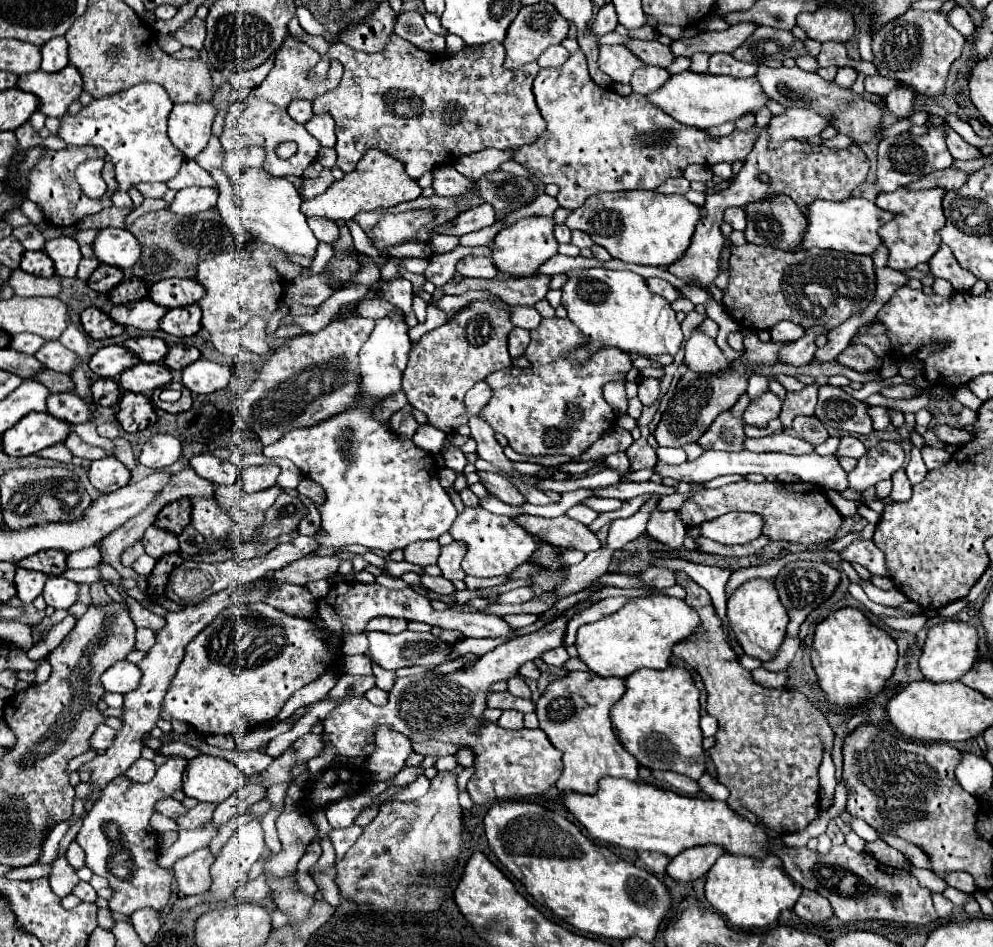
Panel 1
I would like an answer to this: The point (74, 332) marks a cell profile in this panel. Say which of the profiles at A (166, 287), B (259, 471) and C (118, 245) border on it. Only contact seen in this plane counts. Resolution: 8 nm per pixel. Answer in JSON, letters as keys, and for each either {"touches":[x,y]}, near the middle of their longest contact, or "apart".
{"A":"apart","B":"apart","C":"apart"}

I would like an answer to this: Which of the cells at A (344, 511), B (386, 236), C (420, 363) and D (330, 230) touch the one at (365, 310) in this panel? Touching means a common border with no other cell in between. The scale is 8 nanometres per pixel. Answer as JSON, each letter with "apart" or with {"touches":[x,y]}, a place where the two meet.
{"A":{"touches":[390,314]},"B":"apart","C":"apart","D":"apart"}

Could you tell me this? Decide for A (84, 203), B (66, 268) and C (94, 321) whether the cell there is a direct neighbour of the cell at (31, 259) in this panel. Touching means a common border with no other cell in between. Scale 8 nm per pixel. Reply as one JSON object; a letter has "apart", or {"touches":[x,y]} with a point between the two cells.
{"A":"apart","B":{"touches":[52,261]},"C":"apart"}

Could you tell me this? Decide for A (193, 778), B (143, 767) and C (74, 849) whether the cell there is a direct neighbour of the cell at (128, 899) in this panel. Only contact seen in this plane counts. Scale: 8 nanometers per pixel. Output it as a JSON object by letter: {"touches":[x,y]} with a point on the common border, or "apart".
{"A":{"touches":[183,774]},"B":{"touches":[140,782]},"C":{"touches":[83,851]}}

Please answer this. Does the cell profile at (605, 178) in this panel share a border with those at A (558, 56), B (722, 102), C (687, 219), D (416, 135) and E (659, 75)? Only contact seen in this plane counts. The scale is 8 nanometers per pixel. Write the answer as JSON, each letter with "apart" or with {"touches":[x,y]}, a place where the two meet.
{"A":{"touches":[557,66]},"B":{"touches":[672,117]},"C":{"touches":[612,191]},"D":{"touches":[538,110]},"E":{"touches":[638,93]}}

